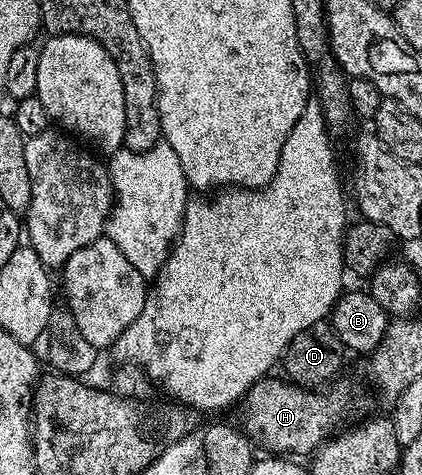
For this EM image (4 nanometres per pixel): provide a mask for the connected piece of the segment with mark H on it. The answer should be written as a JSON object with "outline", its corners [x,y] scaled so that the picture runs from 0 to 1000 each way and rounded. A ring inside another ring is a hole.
{"outline":[[[649,796],[611,798],[600,806],[573,834],[569,859],[573,857],[576,901],[571,899],[571,905],[595,926],[623,916],[633,937],[659,947],[652,952],[732,960],[751,949],[787,912],[799,909],[813,897],[808,891],[848,857],[836,827],[820,815],[784,813],[780,817],[784,823],[775,832],[761,832],[754,825],[761,821],[711,815],[704,806],[680,802],[675,796],[668,796],[671,800]]]}

